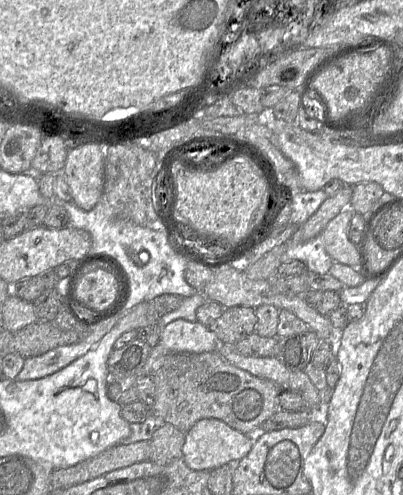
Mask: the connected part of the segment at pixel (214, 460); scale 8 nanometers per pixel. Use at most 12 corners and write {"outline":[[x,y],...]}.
{"outline":[[217,419],[185,433],[182,459],[195,471],[240,461],[252,435]]}

